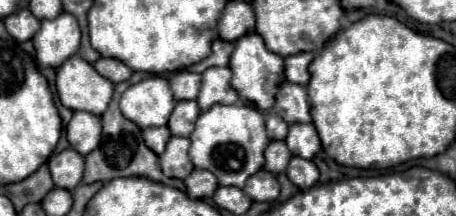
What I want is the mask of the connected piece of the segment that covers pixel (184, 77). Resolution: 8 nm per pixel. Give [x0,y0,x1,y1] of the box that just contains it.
[170,71,200,101]

